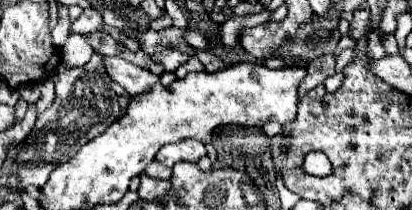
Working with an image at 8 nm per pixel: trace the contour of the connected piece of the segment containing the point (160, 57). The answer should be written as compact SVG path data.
M162 50L162 52L154 54L152 60L160 62L164 66L164 72L174 72L180 64L184 64L188 60L188 54L178 52L178 50Z

